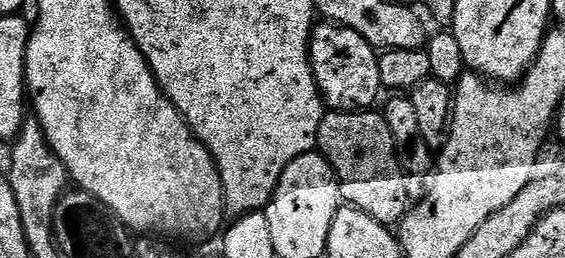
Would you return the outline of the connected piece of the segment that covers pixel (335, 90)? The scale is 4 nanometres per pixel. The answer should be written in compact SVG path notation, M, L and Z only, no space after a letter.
M321 22L314 27L312 36L309 37L309 61L313 67L313 77L317 88L321 92L322 101L330 109L338 112L359 112L374 107L377 95L383 92L379 78L378 53L355 30L343 28L332 22Z

